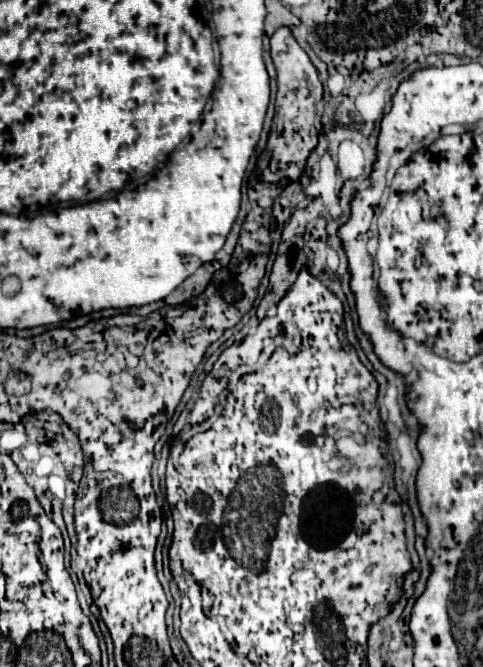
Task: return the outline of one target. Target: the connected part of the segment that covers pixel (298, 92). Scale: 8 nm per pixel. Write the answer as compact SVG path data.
M280 27L272 35L270 45L272 45L272 59L274 59L276 79L278 79L276 115L274 115L266 151L258 163L306 163L310 153L318 145L318 133L322 129L316 103L322 101L324 87L314 63L294 39L290 27Z

